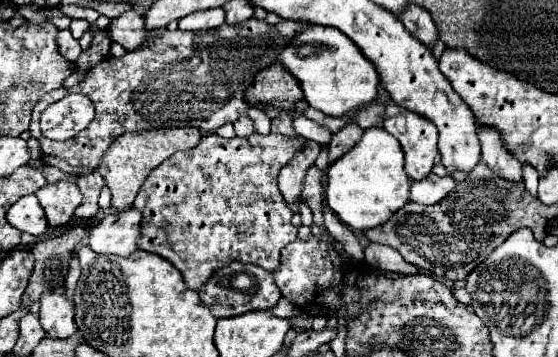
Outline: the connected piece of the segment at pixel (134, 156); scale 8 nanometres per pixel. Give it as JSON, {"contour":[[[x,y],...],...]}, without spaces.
{"contour":[[[181,127],[181,129],[149,129],[149,131],[137,131],[137,133],[125,133],[119,135],[115,139],[115,143],[111,143],[109,151],[105,153],[105,159],[101,161],[99,173],[105,177],[107,187],[113,195],[111,199],[111,207],[117,211],[125,211],[133,205],[139,187],[143,185],[143,181],[147,179],[149,171],[153,167],[157,167],[165,157],[177,153],[177,151],[185,151],[185,149],[193,149],[199,141],[201,141],[201,133],[197,129],[191,127]]]}

